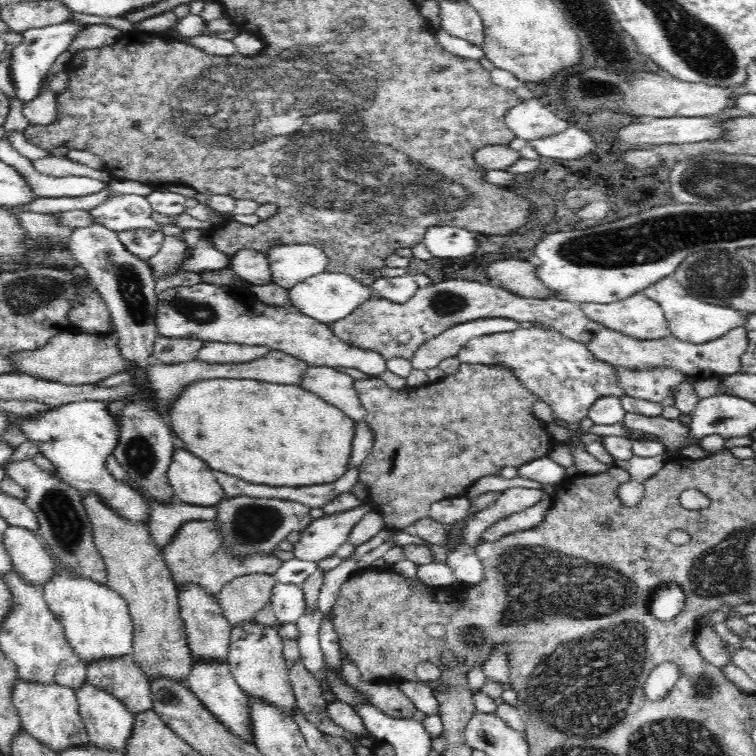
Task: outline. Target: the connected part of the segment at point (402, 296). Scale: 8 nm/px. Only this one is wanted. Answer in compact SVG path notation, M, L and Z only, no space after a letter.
M407 274L397 278L380 278L371 285L374 298L390 300L397 304L405 304L411 300L418 289L414 276Z

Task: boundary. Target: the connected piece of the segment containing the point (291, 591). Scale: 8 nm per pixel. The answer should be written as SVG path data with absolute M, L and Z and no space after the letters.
M277 582L272 589L270 603L279 625L297 623L306 609L304 591L296 584Z

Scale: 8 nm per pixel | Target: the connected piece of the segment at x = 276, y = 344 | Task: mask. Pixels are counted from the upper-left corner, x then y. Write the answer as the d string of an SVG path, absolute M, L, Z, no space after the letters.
M200 282L195 286L176 286L176 288L164 290L159 292L157 298L157 333L165 337L192 337L203 341L268 346L270 351L276 350L288 353L308 363L310 367L336 368L336 366L344 366L344 368L356 368L370 377L378 377L382 372L387 372L387 360L378 351L354 347L340 337L336 337L330 325L306 316L293 305L288 304L286 308L278 308L260 303L260 300L257 300L251 290L236 285L219 286Z

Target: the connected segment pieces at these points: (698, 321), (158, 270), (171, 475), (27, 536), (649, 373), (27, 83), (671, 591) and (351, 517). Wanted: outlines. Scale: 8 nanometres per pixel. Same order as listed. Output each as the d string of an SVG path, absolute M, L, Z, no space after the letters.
M673 275L666 276L666 278L652 284L643 292L648 298L660 305L660 309L662 309L667 319L671 335L687 343L704 344L716 340L716 338L724 336L726 332L730 332L734 328L744 327L751 316L750 313L697 300L697 298L686 292Z
M165 236L163 245L152 259L148 260L155 279L166 279L179 273L179 267L188 257L189 248L180 237Z
M184 448L174 451L168 466L168 480L174 496L186 504L217 506L225 498L214 471L195 454Z
M9 526L3 543L13 568L24 580L43 587L52 578L56 562L37 533Z
M658 366L658 368L622 368L616 367L619 386L626 396L662 404L674 405L674 390L684 384L688 377L675 368Z
M64 21L61 23L43 26L42 28L29 28L21 34L22 43L16 45L10 56L10 69L12 69L12 81L14 91L23 104L32 102L40 94L40 84L52 68L54 61L63 53L68 51L68 46L76 39L78 32L84 30L86 25Z
M669 582L660 583L652 595L650 614L664 621L672 620L687 604L686 592L680 585Z
M370 501L361 502L356 508L340 514L314 519L308 527L301 530L298 542L293 544L295 557L317 563L332 556L348 540L352 528L373 509Z

